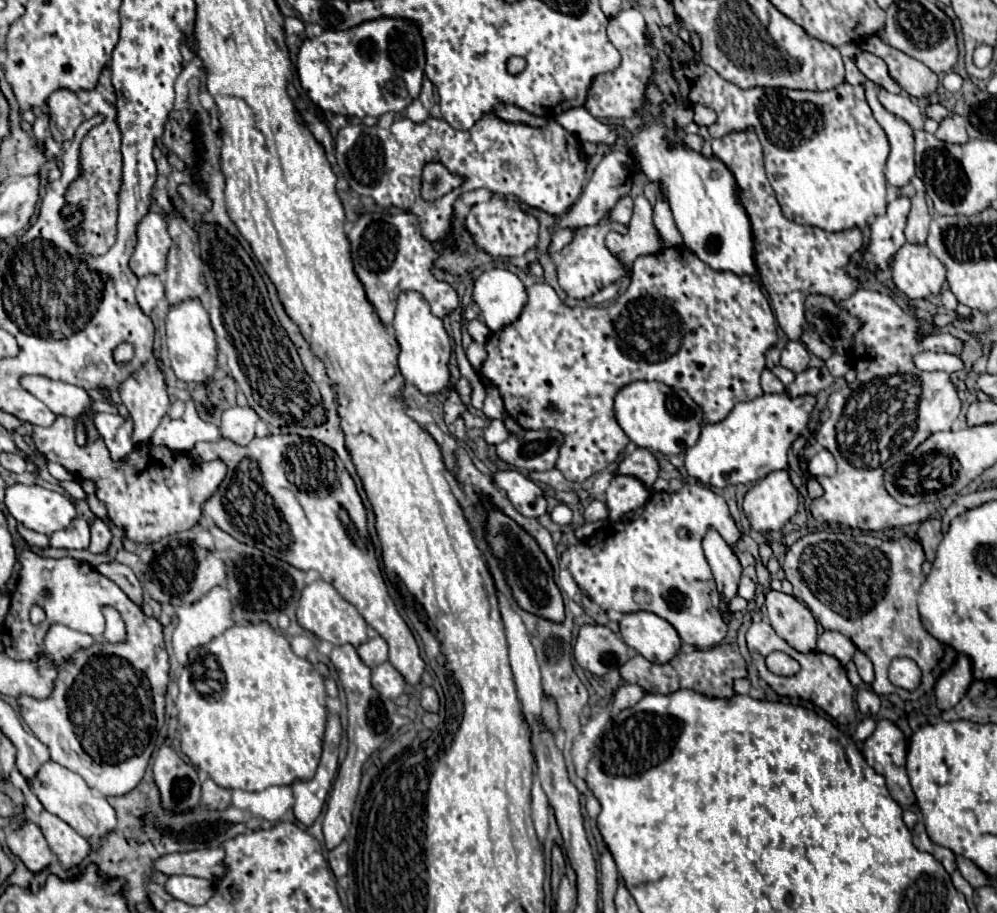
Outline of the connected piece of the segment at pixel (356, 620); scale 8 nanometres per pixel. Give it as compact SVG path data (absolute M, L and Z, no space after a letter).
M317 580L309 586L305 586L303 596L299 600L297 620L305 630L311 630L319 640L327 640L335 646L341 646L341 644L349 642L357 648L357 646L361 646L369 640L367 622L363 620L363 616L347 600L343 600L339 596L339 592L325 580Z

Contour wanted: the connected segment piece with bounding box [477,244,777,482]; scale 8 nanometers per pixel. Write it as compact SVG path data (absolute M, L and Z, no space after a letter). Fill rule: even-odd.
M673 246L673 248L663 248L657 254L647 254L647 256L639 256L633 262L633 274L631 274L631 284L625 290L625 294L621 294L611 306L607 308L593 308L593 306L567 306L559 300L559 296L555 294L555 290L547 284L533 284L527 288L529 300L523 308L523 312L519 314L519 318L505 326L499 332L493 332L489 336L489 340L485 342L485 350L487 350L487 360L481 364L479 368L479 376L481 380L493 384L505 404L507 414L521 426L527 430L539 430L539 428L555 428L565 436L563 448L559 450L559 460L557 460L557 470L563 472L563 476L571 482L583 482L589 476L605 470L609 464L613 464L617 460L617 456L621 454L621 450L629 444L629 438L625 436L625 432L619 428L615 414L613 414L613 398L619 392L619 388L623 388L625 384L631 384L635 380L659 380L671 388L681 388L685 390L695 404L701 406L703 412L703 424L715 424L721 422L737 402L749 402L755 400L763 394L761 384L759 384L759 376L765 370L765 352L769 346L777 344L777 322L775 322L775 314L771 310L769 300L765 298L761 286L757 282L751 280L751 276L739 276L733 272L715 272L711 270L705 262L701 262L687 246ZM549 402L553 402L557 406L557 410L549 410Z

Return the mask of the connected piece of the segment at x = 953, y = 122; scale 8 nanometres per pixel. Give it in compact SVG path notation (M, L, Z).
M953 110L939 122L939 128L935 132L939 140L947 140L953 144L963 144L967 142L967 132L965 132L965 120L955 114Z

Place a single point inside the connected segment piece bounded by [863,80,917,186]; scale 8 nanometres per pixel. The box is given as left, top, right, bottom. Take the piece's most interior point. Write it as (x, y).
(900, 168)

